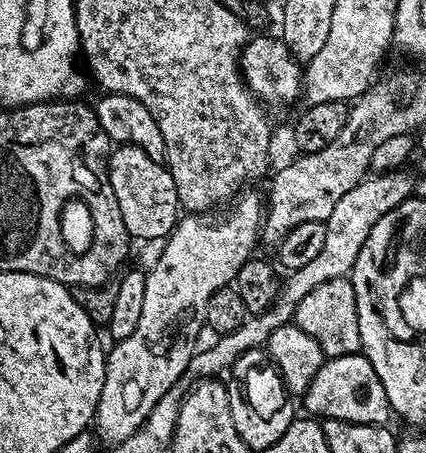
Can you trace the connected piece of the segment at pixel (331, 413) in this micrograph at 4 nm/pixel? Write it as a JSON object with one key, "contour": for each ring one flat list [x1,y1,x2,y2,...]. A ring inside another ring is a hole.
{"contour":[[364,353,326,360,315,374,315,380,311,380,303,402,310,410,306,411,321,420,334,418,347,420,351,424,384,426,391,418,387,392,383,392,383,380,375,376,375,368,365,359]]}

